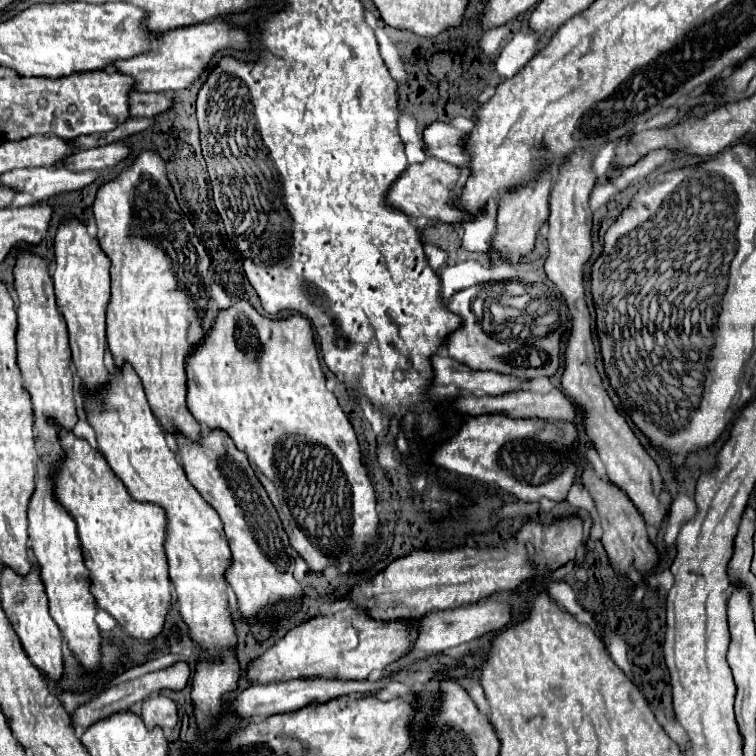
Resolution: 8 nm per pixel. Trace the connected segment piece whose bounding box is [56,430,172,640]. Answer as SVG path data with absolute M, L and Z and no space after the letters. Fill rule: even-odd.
M62 430L60 444L66 450L66 458L62 460L56 472L56 498L76 518L78 536L84 550L84 562L92 578L92 596L96 598L98 608L106 610L128 636L138 640L154 640L164 630L172 602L168 562L164 554L166 524L168 524L166 512L156 504L136 502L124 488L122 480L112 472L106 458L100 452L96 452L86 440L80 440L72 432Z

